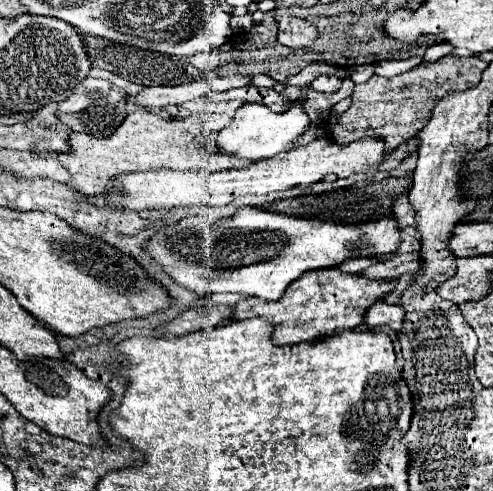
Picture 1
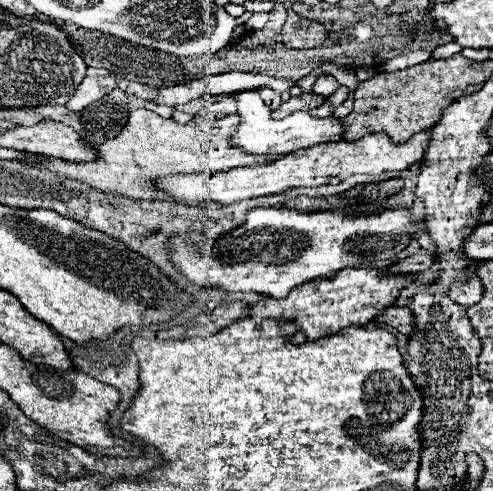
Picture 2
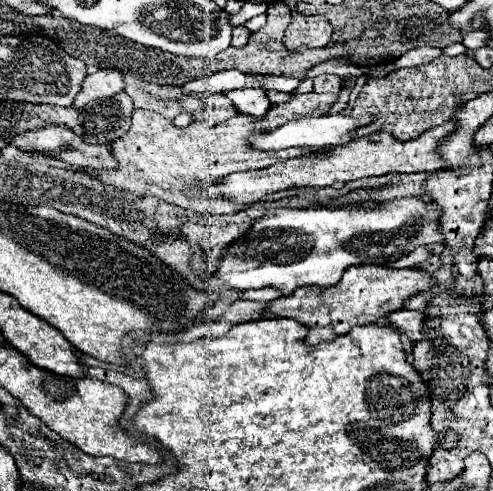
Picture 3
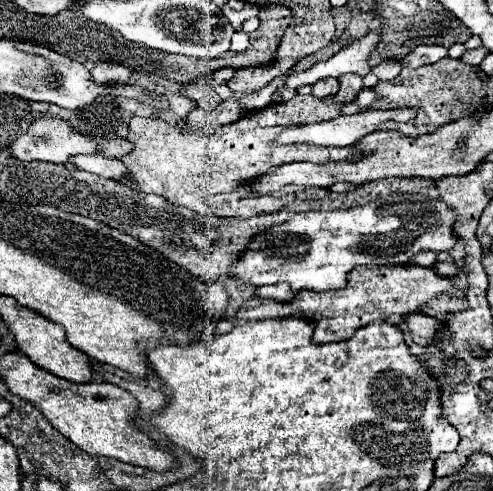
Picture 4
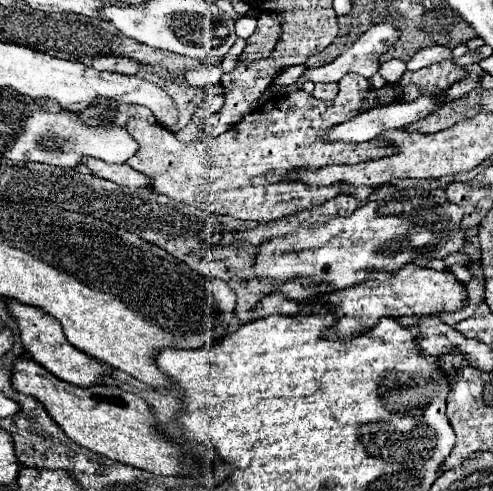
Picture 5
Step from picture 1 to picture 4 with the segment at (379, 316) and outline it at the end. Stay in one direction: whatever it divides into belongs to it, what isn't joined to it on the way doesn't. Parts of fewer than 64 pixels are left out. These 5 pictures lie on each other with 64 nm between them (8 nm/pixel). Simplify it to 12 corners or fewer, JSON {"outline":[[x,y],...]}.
{"outline":[[428,314],[404,316],[412,340],[428,346],[440,322]]}

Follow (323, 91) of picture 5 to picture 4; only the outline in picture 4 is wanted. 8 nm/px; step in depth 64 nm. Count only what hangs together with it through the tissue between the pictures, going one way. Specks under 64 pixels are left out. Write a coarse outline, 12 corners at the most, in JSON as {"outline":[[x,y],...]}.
{"outline":[[336,78],[318,80],[314,96],[328,96],[338,92]]}

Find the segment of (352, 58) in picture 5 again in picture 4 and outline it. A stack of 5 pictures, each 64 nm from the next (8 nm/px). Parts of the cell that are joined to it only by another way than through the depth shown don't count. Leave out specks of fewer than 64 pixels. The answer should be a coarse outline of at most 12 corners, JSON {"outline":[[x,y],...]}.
{"outline":[[376,34],[364,36],[304,72],[284,88],[300,88],[328,76],[366,76]]}

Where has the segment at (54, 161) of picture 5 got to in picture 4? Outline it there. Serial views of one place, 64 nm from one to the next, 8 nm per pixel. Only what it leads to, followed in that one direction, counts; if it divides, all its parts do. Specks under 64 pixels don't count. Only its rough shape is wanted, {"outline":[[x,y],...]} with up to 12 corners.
{"outline":[[56,118],[34,120],[4,150],[18,160],[68,162],[102,150],[120,158],[126,138],[88,138]]}

